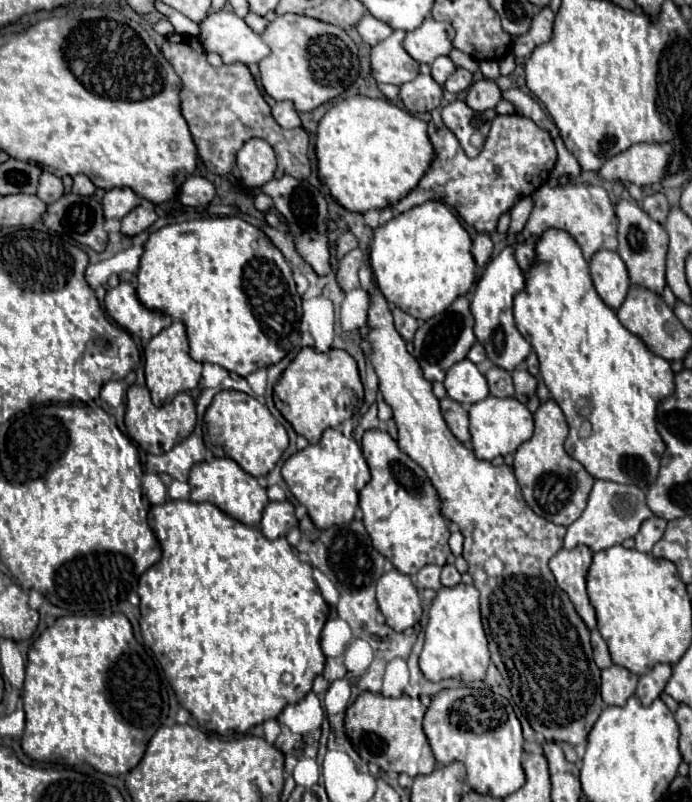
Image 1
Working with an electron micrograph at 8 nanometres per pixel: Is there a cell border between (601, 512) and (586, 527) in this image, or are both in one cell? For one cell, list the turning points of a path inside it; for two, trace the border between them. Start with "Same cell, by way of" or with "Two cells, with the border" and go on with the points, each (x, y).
Same cell, by way of (595, 521)

